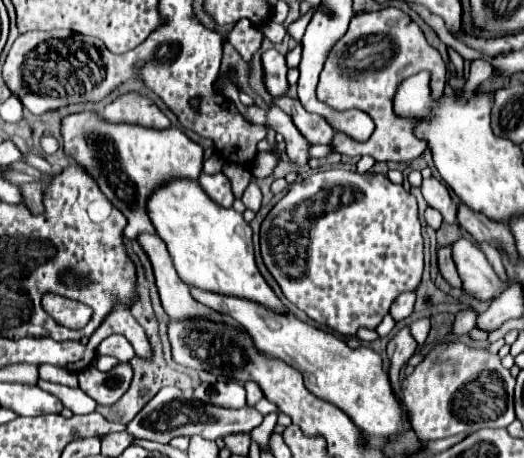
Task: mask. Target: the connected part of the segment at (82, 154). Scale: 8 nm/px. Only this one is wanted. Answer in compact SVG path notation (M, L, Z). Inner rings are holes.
M71 113L61 119L63 151L75 165L95 179L109 201L125 215L125 237L155 233L147 217L147 197L171 179L197 179L203 169L203 147L193 143L181 129L149 129L131 123L109 123L99 113Z

